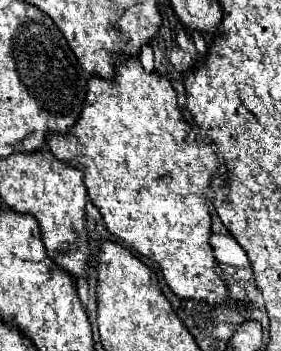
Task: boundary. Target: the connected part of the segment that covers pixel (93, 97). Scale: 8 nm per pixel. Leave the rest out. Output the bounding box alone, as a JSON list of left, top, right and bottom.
[48,59,228,307]

